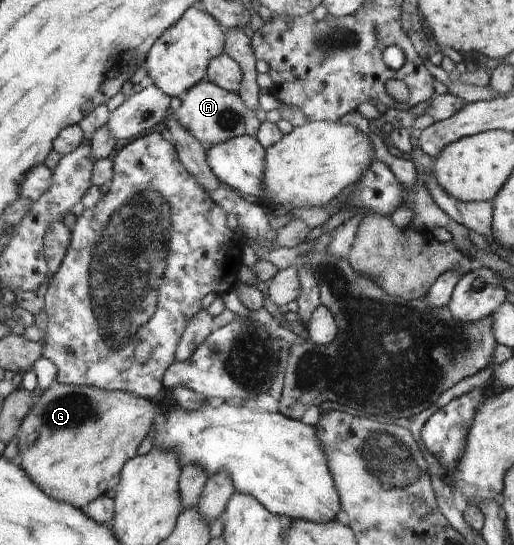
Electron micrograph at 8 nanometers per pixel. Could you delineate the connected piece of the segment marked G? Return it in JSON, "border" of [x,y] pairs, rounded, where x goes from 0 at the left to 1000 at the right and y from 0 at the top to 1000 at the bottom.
{"border":[[[150,705],[107,706],[76,728],[66,725],[64,734],[64,747],[51,758],[31,794],[37,828],[45,839],[39,855],[54,868],[62,884],[72,884],[93,908],[158,934],[183,916],[196,914],[212,897],[228,894],[237,868],[235,857],[245,853],[243,846],[265,837],[267,820],[298,787],[302,769],[325,754],[325,738],[340,738],[323,719],[298,736],[261,721]]]}

